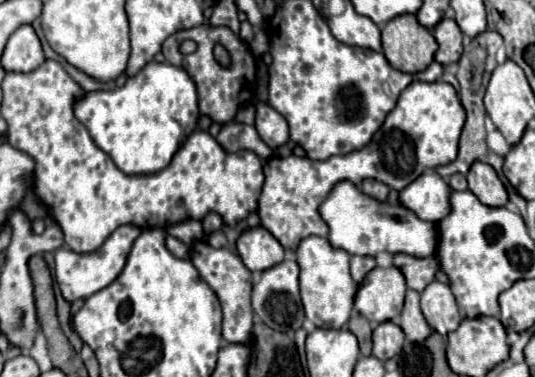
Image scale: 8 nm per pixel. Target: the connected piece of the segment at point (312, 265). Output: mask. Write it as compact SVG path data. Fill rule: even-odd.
M307 236L297 246L295 260L301 268L299 286L305 316L319 328L343 328L351 316L353 298L357 292L357 284L349 274L349 254L345 250L331 248L327 238Z

